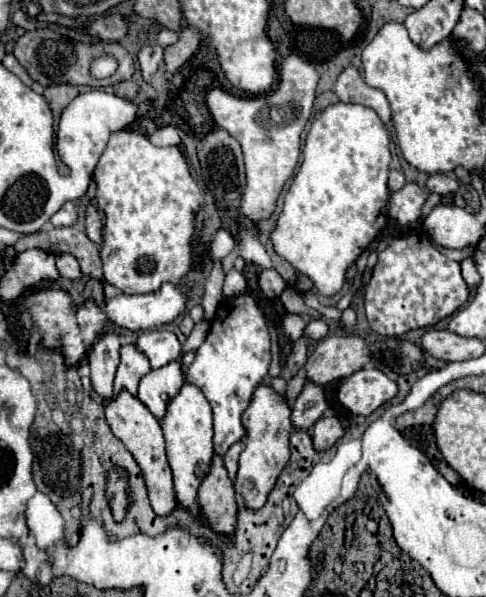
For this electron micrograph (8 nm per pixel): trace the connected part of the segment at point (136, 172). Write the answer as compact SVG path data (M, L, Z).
M131 127L115 131L93 171L93 181L97 183L97 207L105 213L103 227L103 275L105 281L117 287L121 293L139 295L151 293L161 283L179 283L191 265L193 233L197 223L197 213L205 205L203 191L189 173L189 165L179 147L157 147L149 137L137 133Z

